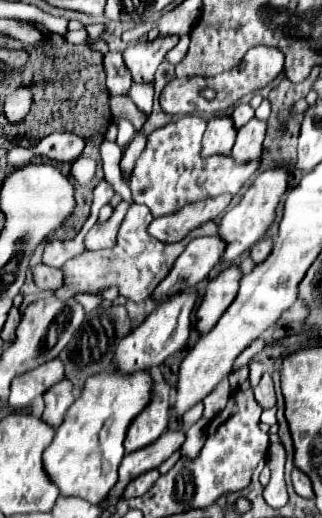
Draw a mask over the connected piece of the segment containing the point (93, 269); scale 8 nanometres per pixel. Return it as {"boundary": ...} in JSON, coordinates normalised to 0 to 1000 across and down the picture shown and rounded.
{"boundary":[[[404,396],[373,446],[366,446],[366,461],[360,473],[329,481],[329,485],[267,485],[248,488],[242,496],[205,504],[193,512],[193,527],[199,527],[199,550],[193,558],[174,562],[180,577],[205,577],[205,573],[230,573],[236,566],[304,566],[323,554],[366,554],[373,569],[410,581],[453,581],[472,562],[491,554],[491,546],[528,527],[540,504],[553,500],[553,492],[571,485],[571,477],[627,454],[671,454],[677,438],[652,427],[634,431],[627,438],[590,446],[565,465],[553,469],[503,469],[491,461],[478,461],[460,450],[460,434],[472,431],[472,411],[466,403],[453,403],[447,396]]]}

